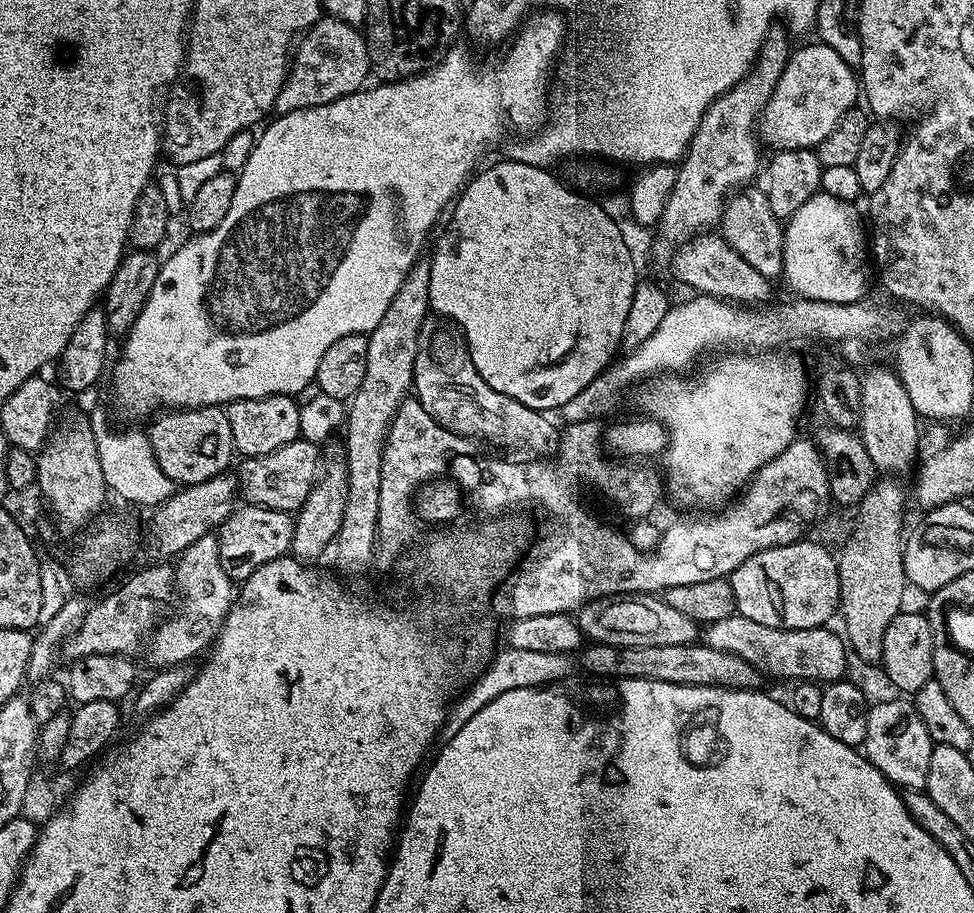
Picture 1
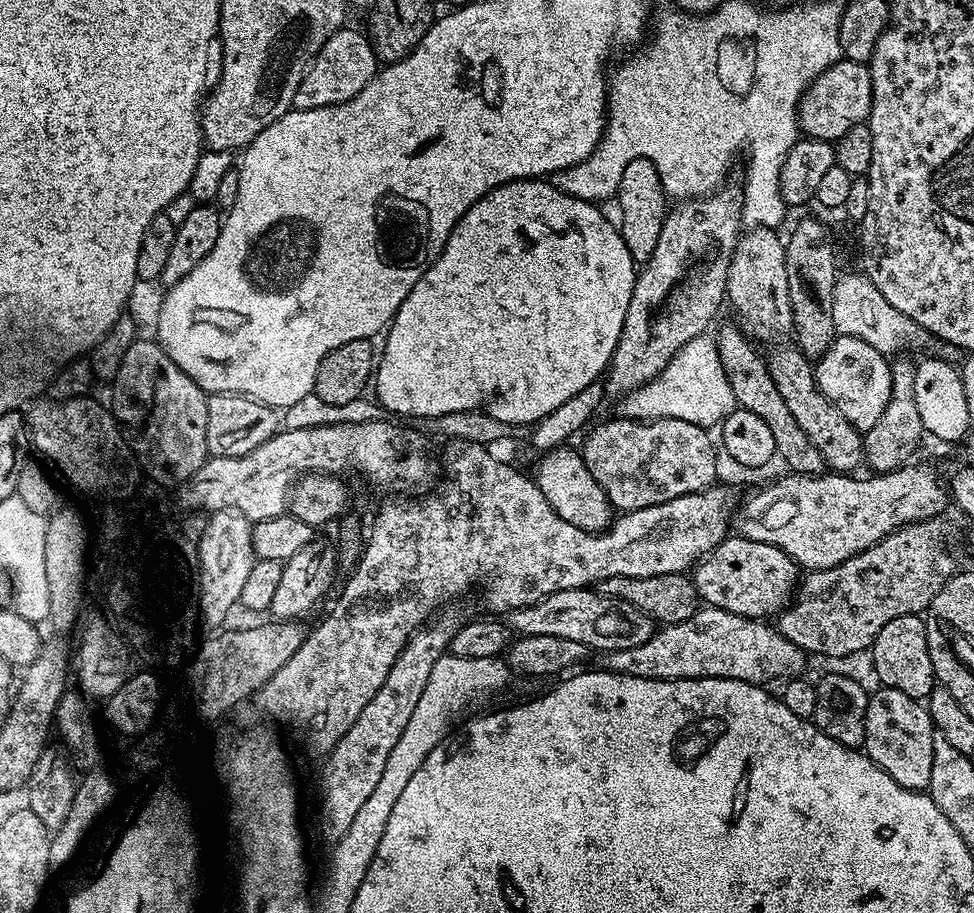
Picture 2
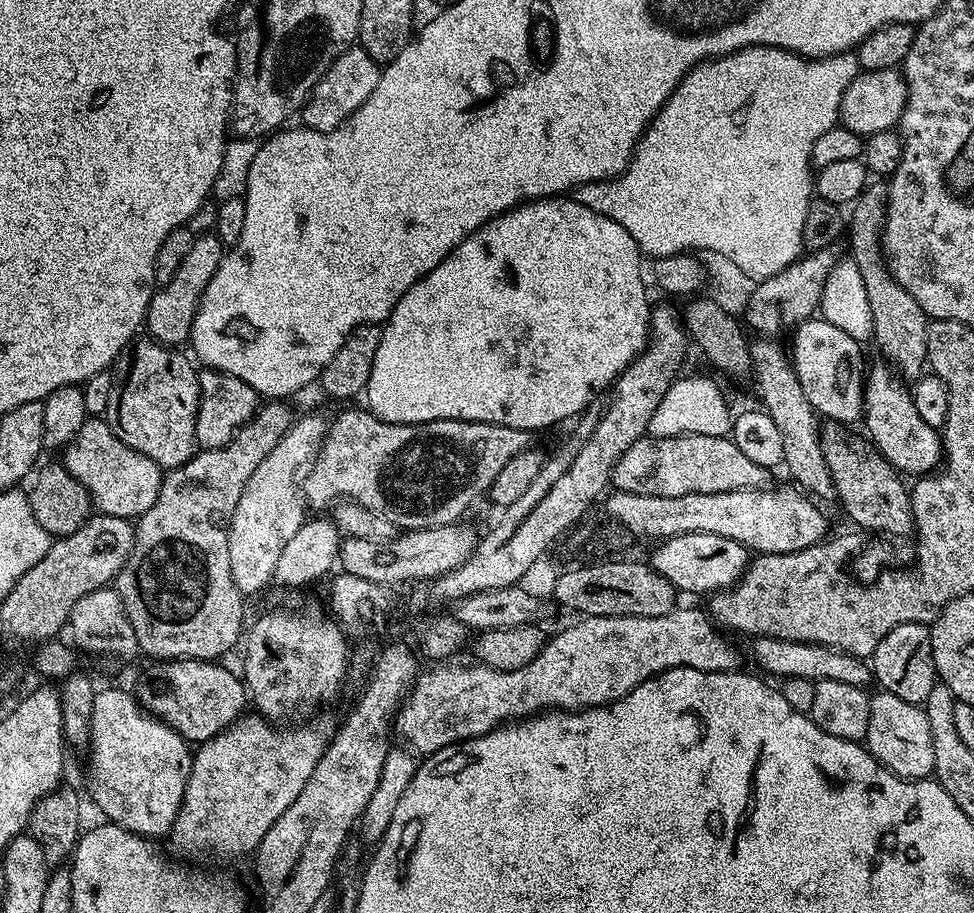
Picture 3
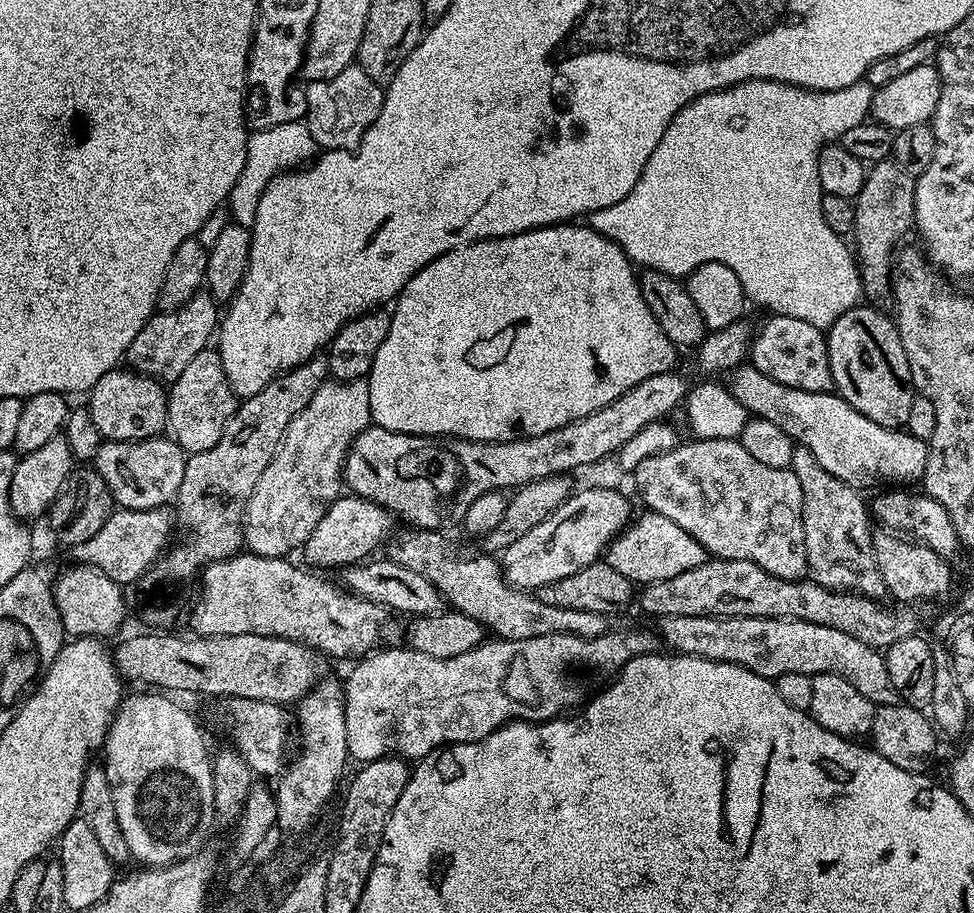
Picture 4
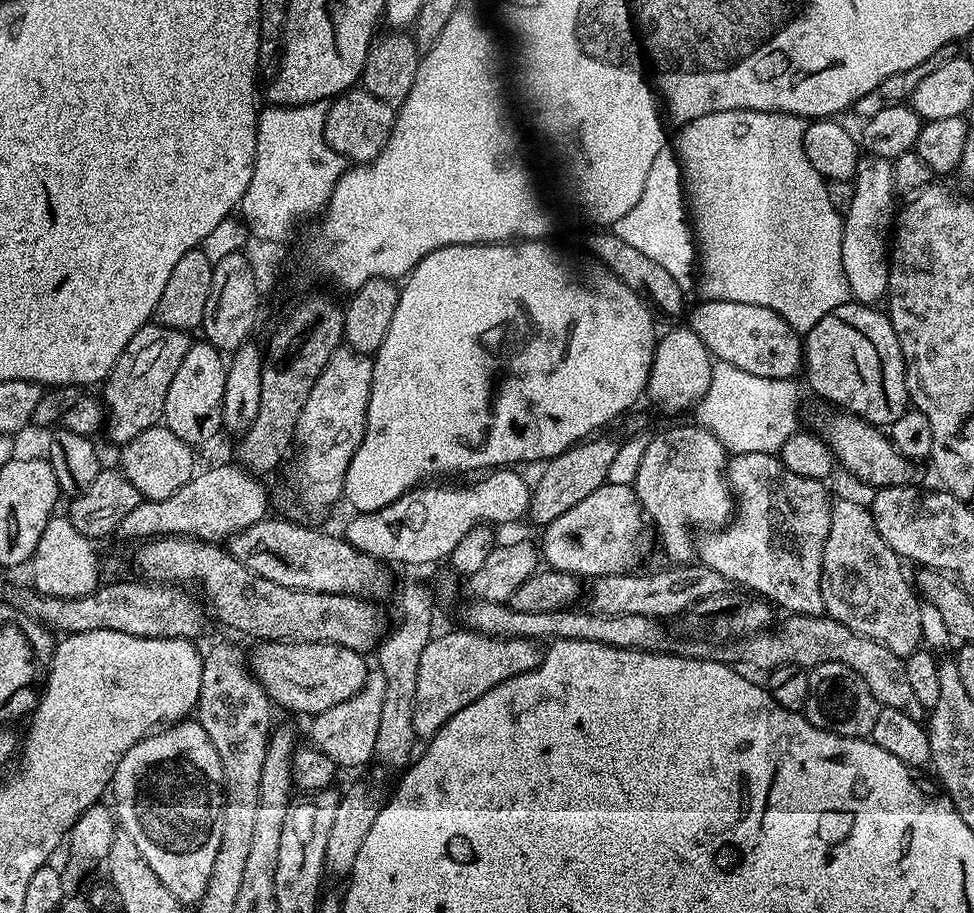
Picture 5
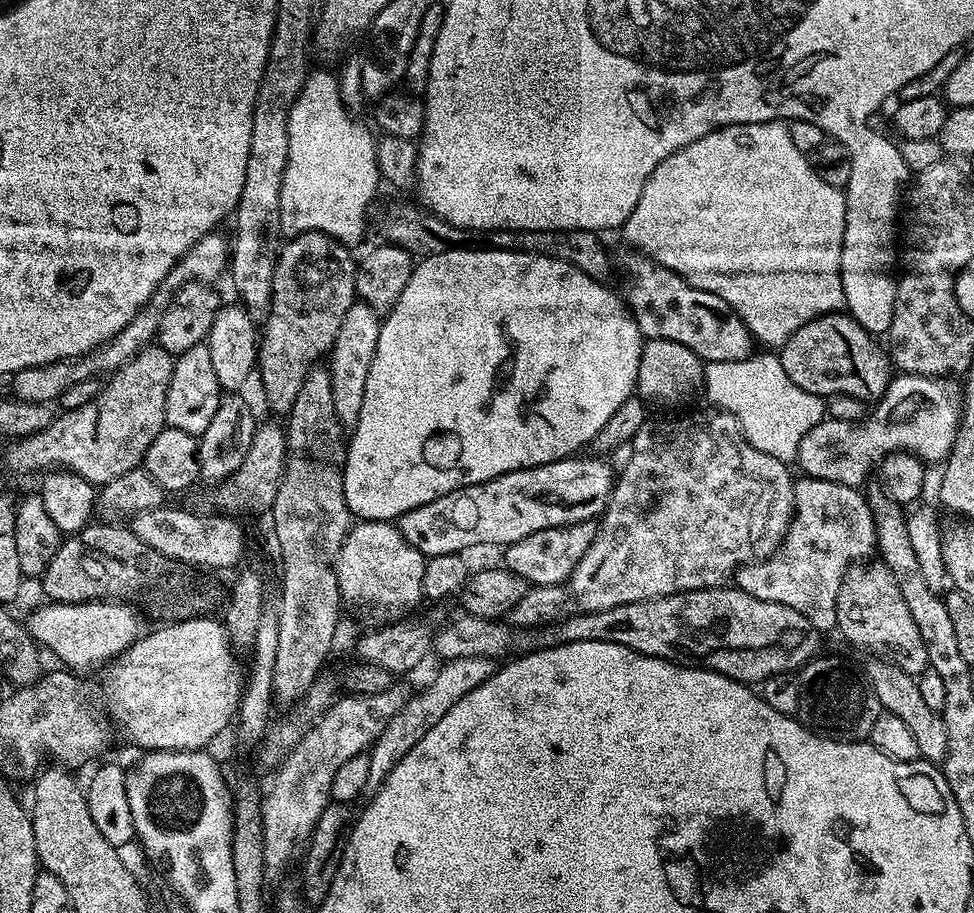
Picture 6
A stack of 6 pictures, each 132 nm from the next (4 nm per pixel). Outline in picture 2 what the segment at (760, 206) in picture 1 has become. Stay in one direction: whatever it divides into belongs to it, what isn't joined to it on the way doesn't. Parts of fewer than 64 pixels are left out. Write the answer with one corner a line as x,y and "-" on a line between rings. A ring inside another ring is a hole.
752,228
745,231
736,241
736,249
732,255
730,270
728,271
727,303
729,305
732,303
733,310
741,316
739,319
742,321
743,327
757,341
776,340
779,336
787,336
788,338
793,335
790,289
787,282
786,254
784,253
785,241
782,236
780,238
780,234
774,228

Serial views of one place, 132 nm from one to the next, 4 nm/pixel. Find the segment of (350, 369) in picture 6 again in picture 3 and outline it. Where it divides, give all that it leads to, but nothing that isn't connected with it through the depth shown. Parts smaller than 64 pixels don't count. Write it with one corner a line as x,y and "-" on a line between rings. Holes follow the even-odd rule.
304,416
300,420
299,417
278,446
274,446
274,450
270,450
270,454
258,462
254,474
250,474
250,482
246,482
246,490
242,490
242,498
238,498
238,506
227,525
230,570
234,586
242,594
258,592
273,583
274,566
278,566
278,557
286,542
290,542
293,534
304,525
306,501
298,477
320,453
329,431
327,419
324,421
320,416

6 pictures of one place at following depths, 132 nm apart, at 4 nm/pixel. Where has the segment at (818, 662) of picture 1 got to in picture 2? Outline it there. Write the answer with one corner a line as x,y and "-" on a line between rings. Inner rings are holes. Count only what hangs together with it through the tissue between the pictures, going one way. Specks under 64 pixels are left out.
701,607
686,622
665,624
642,646
607,653
607,667
626,676
651,680
701,680
707,676
767,685
775,676
791,677
804,668
806,653
790,642
771,623
751,616
739,616
721,608

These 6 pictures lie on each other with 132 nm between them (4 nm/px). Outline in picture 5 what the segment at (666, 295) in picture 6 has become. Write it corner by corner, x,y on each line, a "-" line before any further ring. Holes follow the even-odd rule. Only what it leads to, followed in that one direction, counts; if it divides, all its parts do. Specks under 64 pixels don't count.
701,300
695,306
697,308
693,310
692,317
691,312
687,317
687,327
692,328
694,333
702,338
702,342
717,361
732,363
749,374
770,379
791,380
796,376
795,372
799,373
803,369
804,341
801,333
792,328
786,318
774,314
774,310
766,306
750,306
746,302
735,304
729,300

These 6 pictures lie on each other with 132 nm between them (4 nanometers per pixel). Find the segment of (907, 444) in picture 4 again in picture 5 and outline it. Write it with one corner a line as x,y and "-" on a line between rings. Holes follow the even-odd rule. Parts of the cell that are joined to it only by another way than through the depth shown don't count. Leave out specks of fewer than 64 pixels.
836,414
840,416
828,416
818,427
819,435
824,437
828,448
834,455
837,465
840,464
852,476
857,476
864,484
873,484
873,489
884,487
896,487
902,485
919,485
924,472
919,463
907,460
898,449
893,446
891,439
884,436
879,427
868,424
859,416
851,414

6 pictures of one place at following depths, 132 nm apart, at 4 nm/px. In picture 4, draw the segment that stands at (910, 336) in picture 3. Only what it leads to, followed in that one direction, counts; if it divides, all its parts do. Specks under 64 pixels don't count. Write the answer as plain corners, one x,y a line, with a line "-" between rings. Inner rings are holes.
889,158
887,160
877,160
875,163
871,165
865,171
864,173
864,185
862,186
862,190
859,192
859,194
856,196
856,199
854,201
856,213
854,214
854,220
853,220
853,226
850,231
851,238
853,237
856,239
856,244
854,243
854,255
856,258
857,264
860,266
860,286
863,292
863,295
865,297
868,296
873,305
880,306
883,305
883,300
886,301
891,297
892,294
892,285
894,283
894,257
897,255
898,249
901,247
902,241
900,239
903,238
904,235
907,234
908,228
909,232
910,229
913,227
914,221
912,218
912,214
914,212
914,190
916,189
916,182
914,177
911,176
911,174
905,170
902,166
898,166
895,162
895,159

